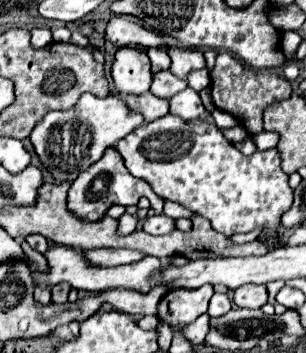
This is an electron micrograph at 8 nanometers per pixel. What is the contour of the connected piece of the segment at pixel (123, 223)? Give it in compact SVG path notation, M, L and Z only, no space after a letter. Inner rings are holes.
M125 212L118 220L118 233L120 235L128 235L136 230L136 218Z

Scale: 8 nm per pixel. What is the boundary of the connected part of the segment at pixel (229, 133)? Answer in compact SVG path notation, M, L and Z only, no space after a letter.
M241 125L223 130L223 134L225 138L233 144L242 142L242 140L248 137L248 133Z

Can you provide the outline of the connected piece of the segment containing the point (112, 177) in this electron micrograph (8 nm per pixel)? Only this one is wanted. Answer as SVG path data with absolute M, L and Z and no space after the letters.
M108 148L104 152L104 156L92 164L88 170L84 170L70 186L68 192L68 212L72 212L74 216L80 216L80 220L88 220L88 222L96 222L102 220L102 216L108 212L110 206L114 204L122 204L122 206L136 206L138 200L146 196L150 200L150 208L156 214L162 214L162 204L164 200L158 198L152 188L144 182L134 178L126 168L124 162L120 160L120 154L114 148Z

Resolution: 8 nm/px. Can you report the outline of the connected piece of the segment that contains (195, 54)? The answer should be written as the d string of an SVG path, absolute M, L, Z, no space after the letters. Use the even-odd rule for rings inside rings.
M172 46L168 52L170 52L170 58L172 58L170 72L172 72L174 76L178 76L178 78L186 78L186 74L188 74L190 70L206 68L206 60L204 60L204 54L202 54L200 50Z

